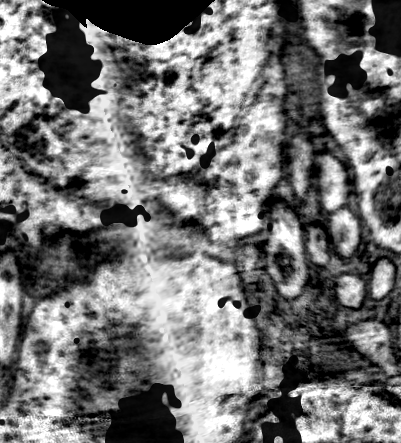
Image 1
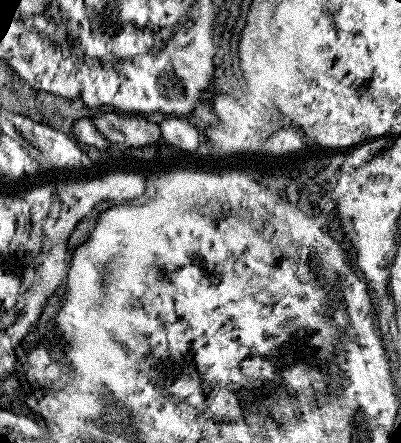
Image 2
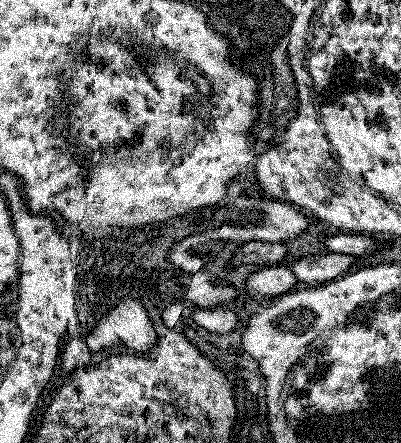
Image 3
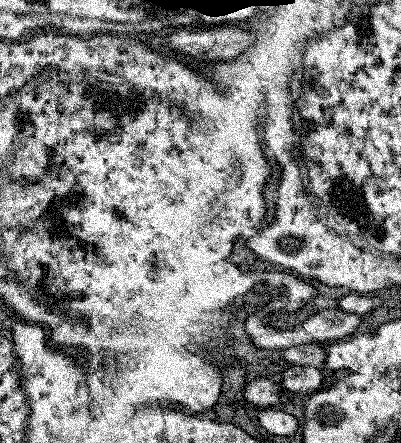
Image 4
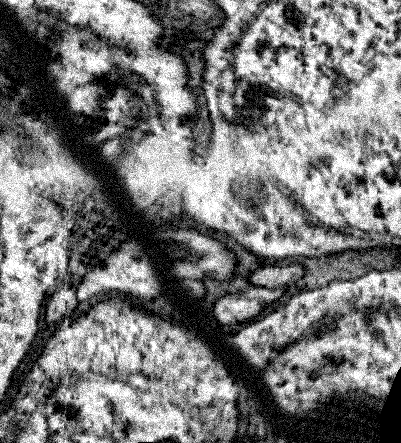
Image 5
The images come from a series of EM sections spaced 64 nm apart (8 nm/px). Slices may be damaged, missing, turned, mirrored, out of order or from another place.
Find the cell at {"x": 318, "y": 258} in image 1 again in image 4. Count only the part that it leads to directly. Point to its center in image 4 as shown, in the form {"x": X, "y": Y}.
{"x": 309, "y": 355}

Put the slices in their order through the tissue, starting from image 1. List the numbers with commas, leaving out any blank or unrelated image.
1, 3, 5, 2, 4

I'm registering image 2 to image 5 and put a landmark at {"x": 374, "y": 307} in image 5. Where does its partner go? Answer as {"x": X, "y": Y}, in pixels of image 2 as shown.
{"x": 51, "y": 53}

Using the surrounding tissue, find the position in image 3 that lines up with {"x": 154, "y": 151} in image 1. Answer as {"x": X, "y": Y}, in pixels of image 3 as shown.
{"x": 341, "y": 105}

